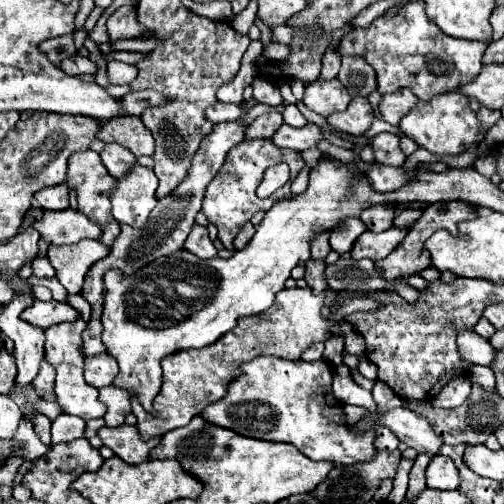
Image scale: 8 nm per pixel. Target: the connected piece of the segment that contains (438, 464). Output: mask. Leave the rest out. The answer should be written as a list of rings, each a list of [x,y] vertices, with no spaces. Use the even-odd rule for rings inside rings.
[[[435,456],[427,466],[427,486],[437,490],[457,490],[459,470],[453,460],[445,456]]]

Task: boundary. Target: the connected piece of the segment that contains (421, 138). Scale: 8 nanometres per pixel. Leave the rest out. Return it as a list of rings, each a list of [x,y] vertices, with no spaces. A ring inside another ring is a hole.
[[[459,92],[449,94],[437,94],[431,100],[419,100],[417,106],[399,122],[399,128],[405,136],[415,140],[419,146],[427,148],[433,154],[451,154],[457,156],[465,152],[471,144],[475,144],[479,138],[483,138],[477,122],[477,114],[469,108],[469,100],[461,96]]]

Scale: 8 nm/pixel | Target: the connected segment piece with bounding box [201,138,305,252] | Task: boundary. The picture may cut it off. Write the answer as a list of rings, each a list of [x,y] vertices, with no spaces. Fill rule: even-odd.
[[[257,138],[257,140],[241,140],[239,144],[235,144],[229,154],[227,154],[227,160],[223,164],[223,168],[219,170],[219,174],[213,178],[213,182],[209,184],[207,192],[205,192],[205,200],[203,200],[203,212],[205,216],[209,218],[209,222],[213,222],[219,230],[219,240],[223,242],[223,246],[233,252],[233,238],[237,236],[239,228],[243,222],[251,220],[251,216],[257,212],[257,210],[269,210],[271,206],[275,206],[277,202],[281,200],[289,200],[293,194],[289,190],[291,182],[297,178],[297,174],[301,172],[301,168],[305,166],[301,154],[293,152],[293,150],[283,150],[283,148],[277,148],[271,140],[265,140],[265,138]],[[281,162],[291,162],[289,168],[291,168],[291,178],[289,182],[279,188],[273,196],[261,200],[257,198],[255,194],[255,188],[259,186],[261,178],[263,178],[263,172],[275,164],[281,164]]]

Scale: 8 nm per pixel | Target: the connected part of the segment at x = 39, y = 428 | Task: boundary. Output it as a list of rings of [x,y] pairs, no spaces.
[[[35,414],[33,416],[33,428],[35,428],[35,434],[41,438],[43,444],[51,444],[51,420],[43,414]]]

